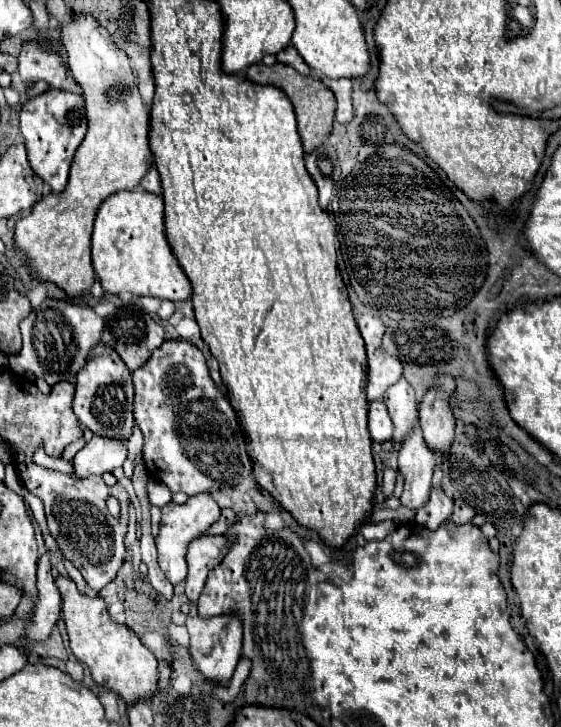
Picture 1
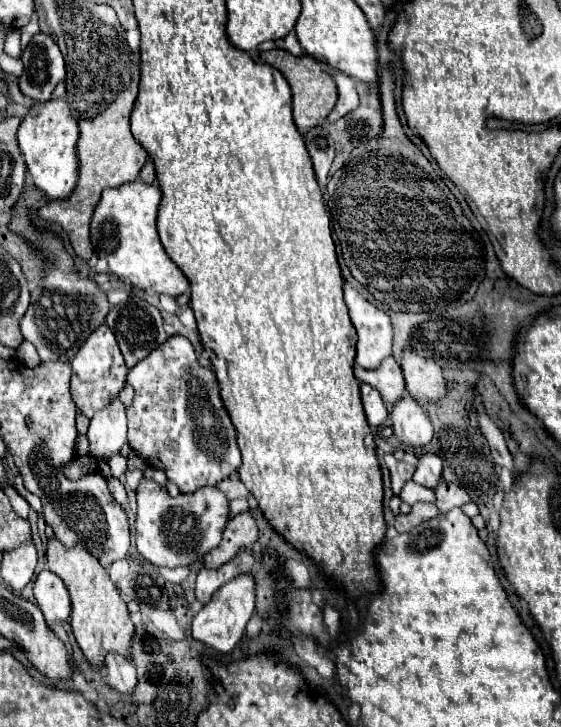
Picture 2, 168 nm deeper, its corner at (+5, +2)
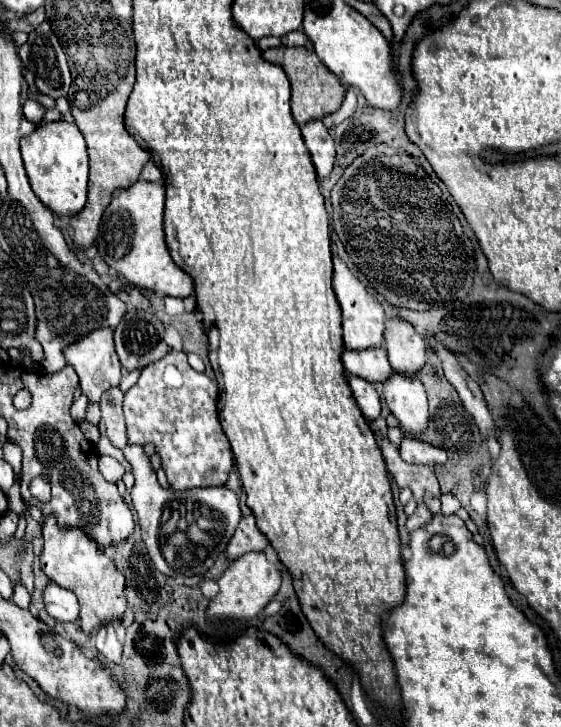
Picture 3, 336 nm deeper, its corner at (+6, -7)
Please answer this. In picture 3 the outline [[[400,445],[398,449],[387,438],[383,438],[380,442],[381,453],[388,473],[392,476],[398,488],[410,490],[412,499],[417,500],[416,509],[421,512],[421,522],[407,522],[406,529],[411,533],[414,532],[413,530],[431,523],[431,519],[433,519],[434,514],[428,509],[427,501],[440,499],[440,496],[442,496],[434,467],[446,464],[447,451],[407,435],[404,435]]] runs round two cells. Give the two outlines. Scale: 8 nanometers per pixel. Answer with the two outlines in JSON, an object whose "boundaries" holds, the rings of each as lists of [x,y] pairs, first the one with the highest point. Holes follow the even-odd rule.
{"boundaries":[[[[404,435],[400,445],[400,456],[404,462],[409,464],[436,467],[447,462],[446,449],[427,444],[421,439]]],[[[387,438],[380,442],[386,469],[400,489],[412,492],[412,499],[417,500],[416,509],[421,512],[421,522],[407,522],[408,532],[422,528],[431,523],[432,512],[428,509],[427,501],[440,499],[440,484],[434,472],[434,467],[413,465],[402,460],[399,449],[392,445]]]]}

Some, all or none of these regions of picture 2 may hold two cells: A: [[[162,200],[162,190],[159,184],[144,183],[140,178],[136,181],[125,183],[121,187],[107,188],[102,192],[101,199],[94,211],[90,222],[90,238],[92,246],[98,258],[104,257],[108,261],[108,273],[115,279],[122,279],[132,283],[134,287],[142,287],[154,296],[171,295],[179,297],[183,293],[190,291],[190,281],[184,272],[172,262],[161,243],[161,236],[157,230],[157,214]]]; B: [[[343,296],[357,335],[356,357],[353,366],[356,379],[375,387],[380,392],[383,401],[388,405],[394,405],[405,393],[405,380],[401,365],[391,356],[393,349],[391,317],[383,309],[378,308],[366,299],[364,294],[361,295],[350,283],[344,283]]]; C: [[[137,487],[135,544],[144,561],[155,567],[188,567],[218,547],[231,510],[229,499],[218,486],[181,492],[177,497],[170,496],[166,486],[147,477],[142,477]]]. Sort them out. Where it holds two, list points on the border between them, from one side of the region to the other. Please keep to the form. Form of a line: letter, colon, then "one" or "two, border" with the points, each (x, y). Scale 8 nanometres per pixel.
A: one
B: two, border (390, 356), (387, 356), (377, 366), (370, 369), (357, 363), (355, 364)
C: one

